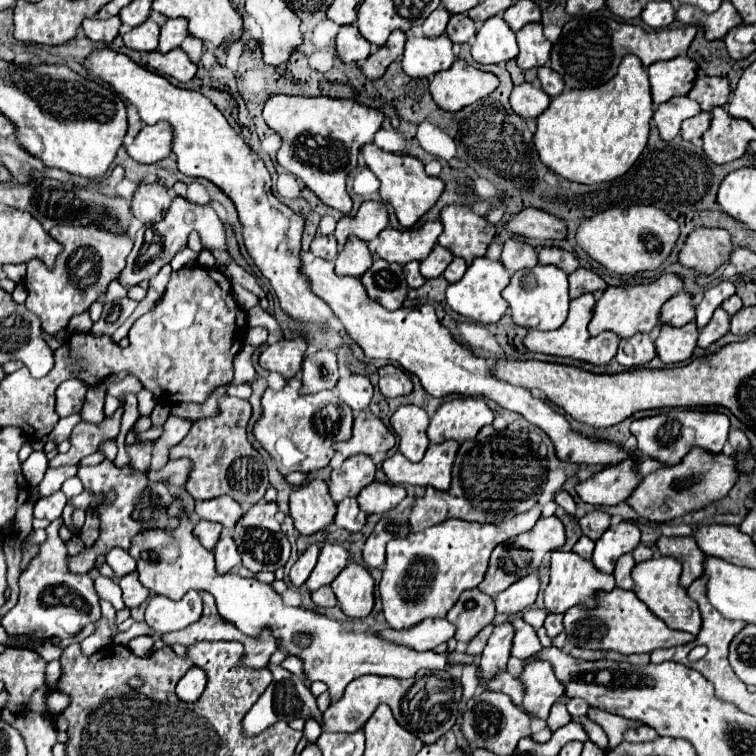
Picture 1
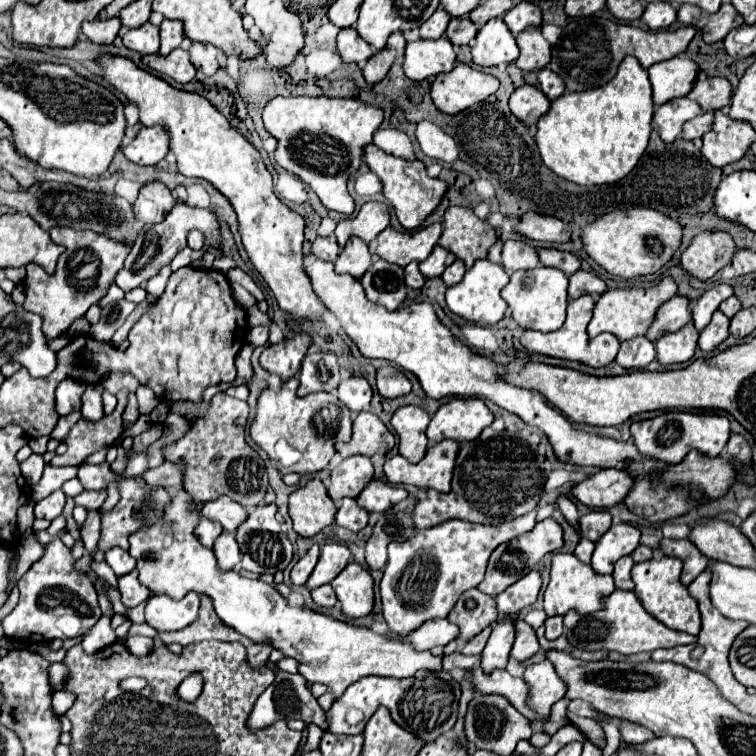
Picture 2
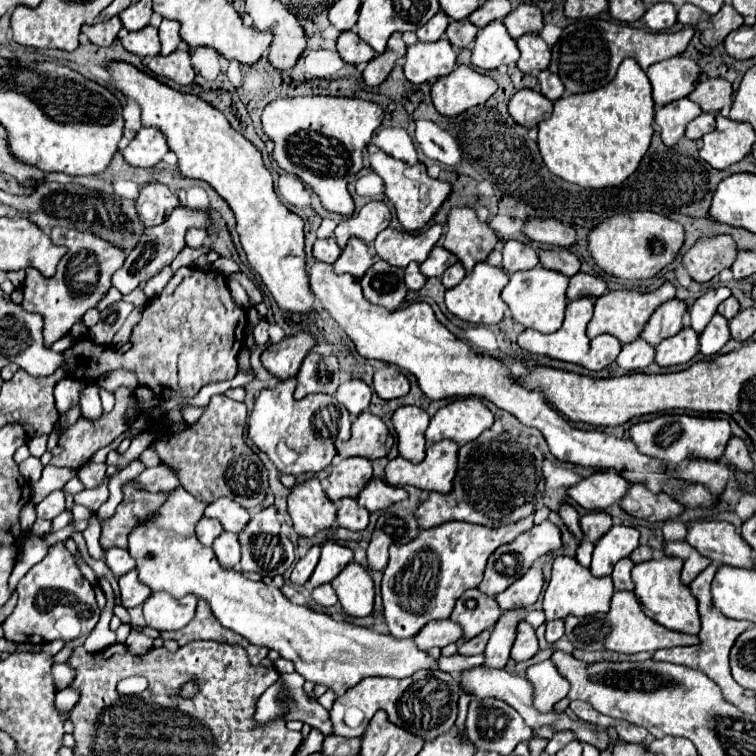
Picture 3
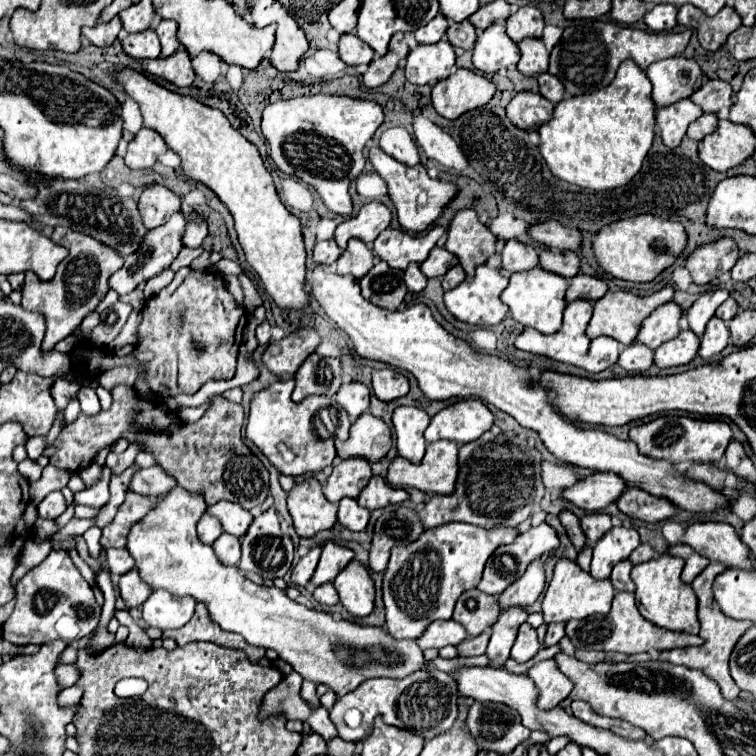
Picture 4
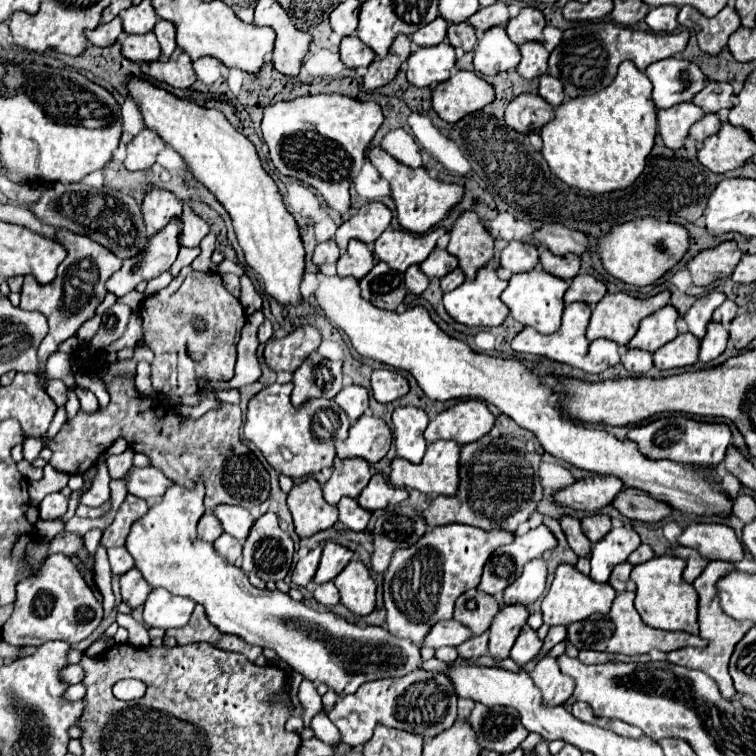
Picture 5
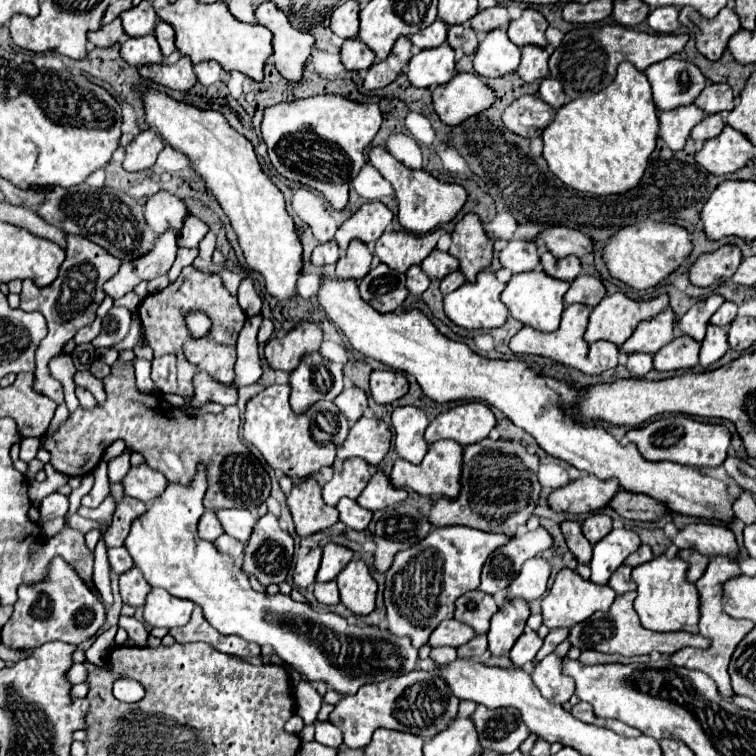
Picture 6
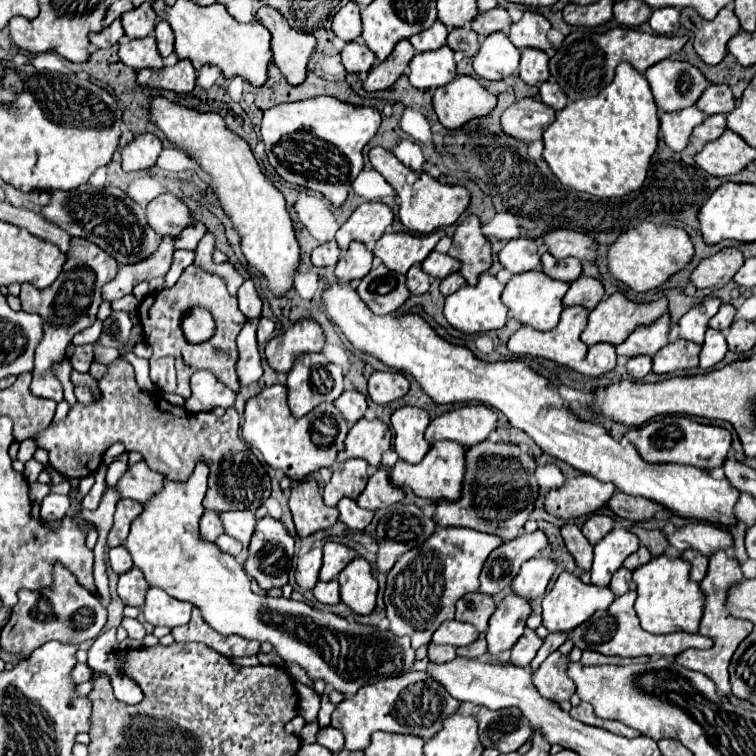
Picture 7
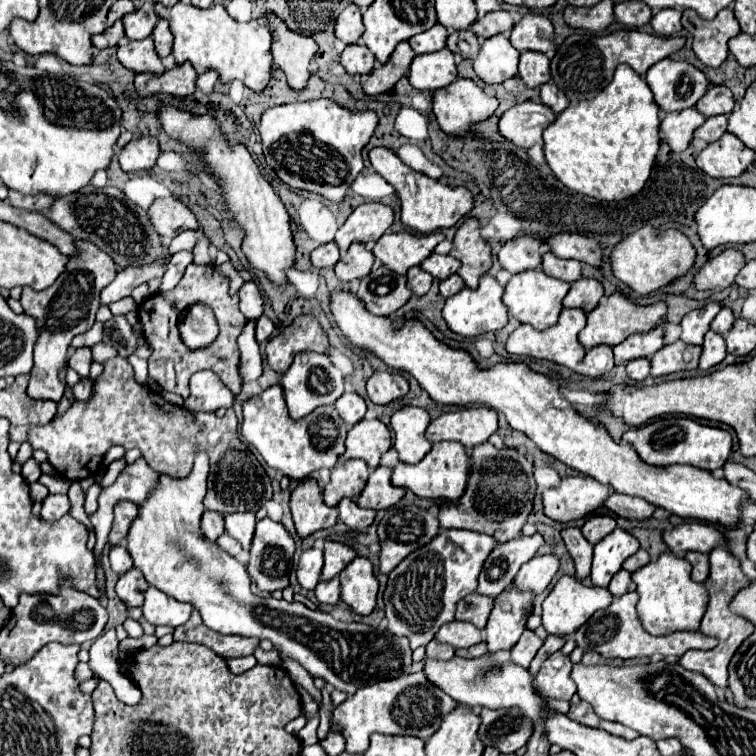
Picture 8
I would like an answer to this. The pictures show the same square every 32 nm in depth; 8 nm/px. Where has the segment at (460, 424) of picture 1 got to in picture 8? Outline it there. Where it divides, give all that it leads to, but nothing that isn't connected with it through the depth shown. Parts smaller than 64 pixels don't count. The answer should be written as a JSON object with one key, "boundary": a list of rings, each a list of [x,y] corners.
{"boundary":[[[484,406],[460,408],[432,420],[426,430],[426,438],[432,444],[442,440],[454,440],[460,442],[464,448],[472,450],[474,446],[486,442],[496,430],[498,414],[494,410],[488,410]]]}

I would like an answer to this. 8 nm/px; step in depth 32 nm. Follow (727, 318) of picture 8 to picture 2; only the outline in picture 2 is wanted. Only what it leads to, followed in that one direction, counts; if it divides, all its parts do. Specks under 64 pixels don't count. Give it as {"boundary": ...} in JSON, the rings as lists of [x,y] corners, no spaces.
{"boundary":[[[730,296],[728,300],[724,300],[724,302],[720,304],[720,308],[718,308],[718,310],[720,310],[720,312],[724,312],[728,318],[732,318],[740,308],[742,308],[742,306],[740,306],[740,300],[738,300],[736,296]]]}

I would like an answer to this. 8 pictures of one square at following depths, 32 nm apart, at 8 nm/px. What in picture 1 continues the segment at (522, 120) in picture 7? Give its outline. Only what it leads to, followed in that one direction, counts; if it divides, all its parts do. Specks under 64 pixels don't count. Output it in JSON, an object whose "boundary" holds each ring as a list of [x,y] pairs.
{"boundary":[[[520,84],[514,86],[510,96],[510,106],[524,120],[536,120],[550,104],[550,96],[536,84]]]}

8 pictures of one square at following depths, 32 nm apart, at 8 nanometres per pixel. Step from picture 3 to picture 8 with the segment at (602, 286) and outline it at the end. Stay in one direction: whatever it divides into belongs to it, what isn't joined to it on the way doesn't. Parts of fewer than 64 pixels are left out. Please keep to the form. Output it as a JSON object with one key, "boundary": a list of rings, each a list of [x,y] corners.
{"boundary":[[[580,278],[572,284],[570,292],[564,298],[564,308],[580,308],[584,312],[590,312],[598,306],[602,300],[604,290],[602,284],[594,278]]]}

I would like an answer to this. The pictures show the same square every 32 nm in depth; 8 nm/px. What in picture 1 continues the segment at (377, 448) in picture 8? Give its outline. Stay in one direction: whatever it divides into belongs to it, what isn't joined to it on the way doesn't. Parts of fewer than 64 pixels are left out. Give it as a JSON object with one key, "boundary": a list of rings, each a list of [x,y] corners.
{"boundary":[[[364,410],[354,418],[354,432],[348,442],[338,442],[336,450],[348,458],[354,454],[374,456],[376,452],[388,452],[394,446],[394,434],[376,418],[372,412]]]}

